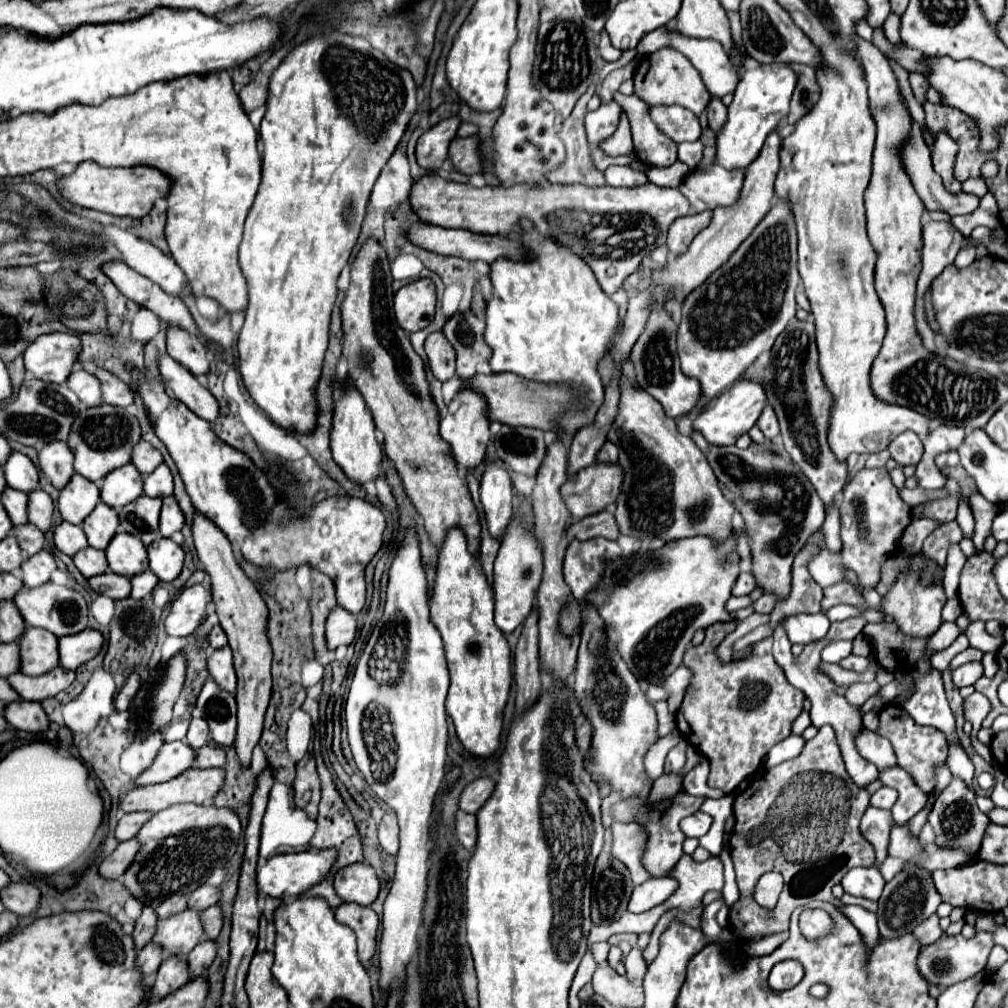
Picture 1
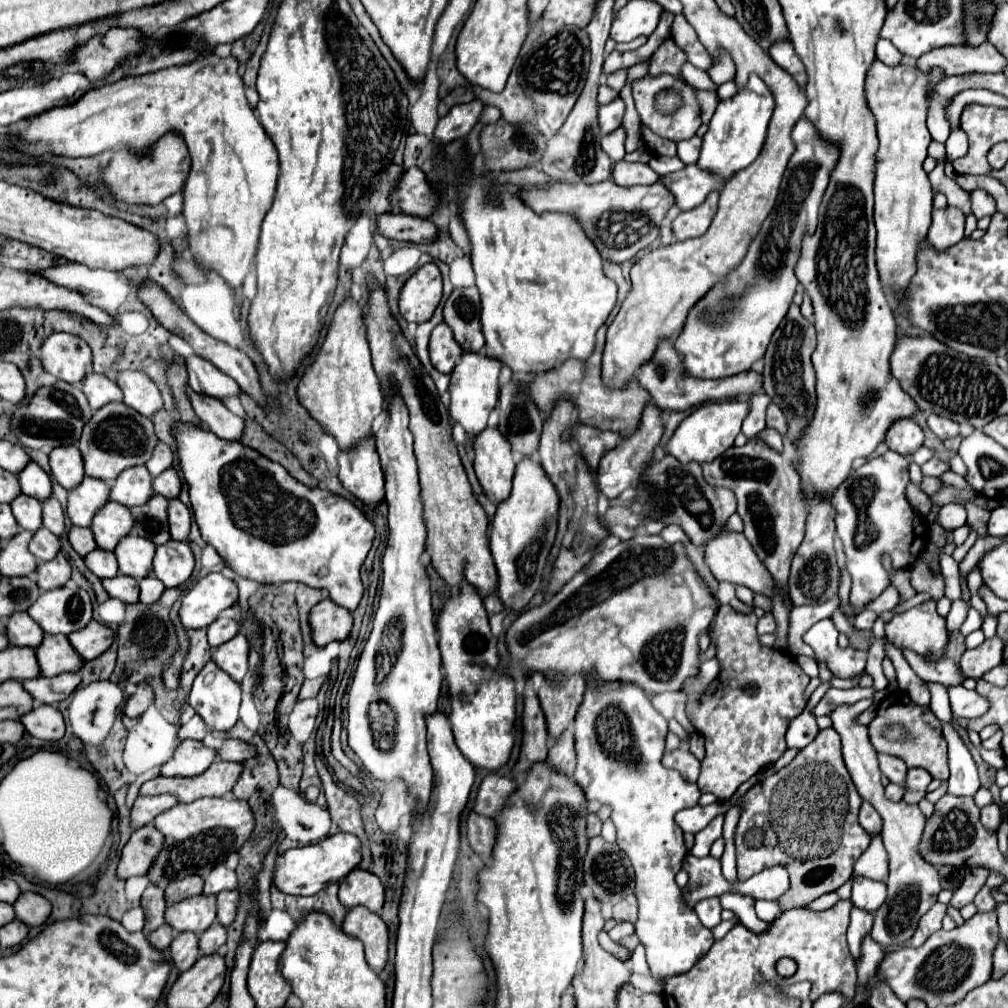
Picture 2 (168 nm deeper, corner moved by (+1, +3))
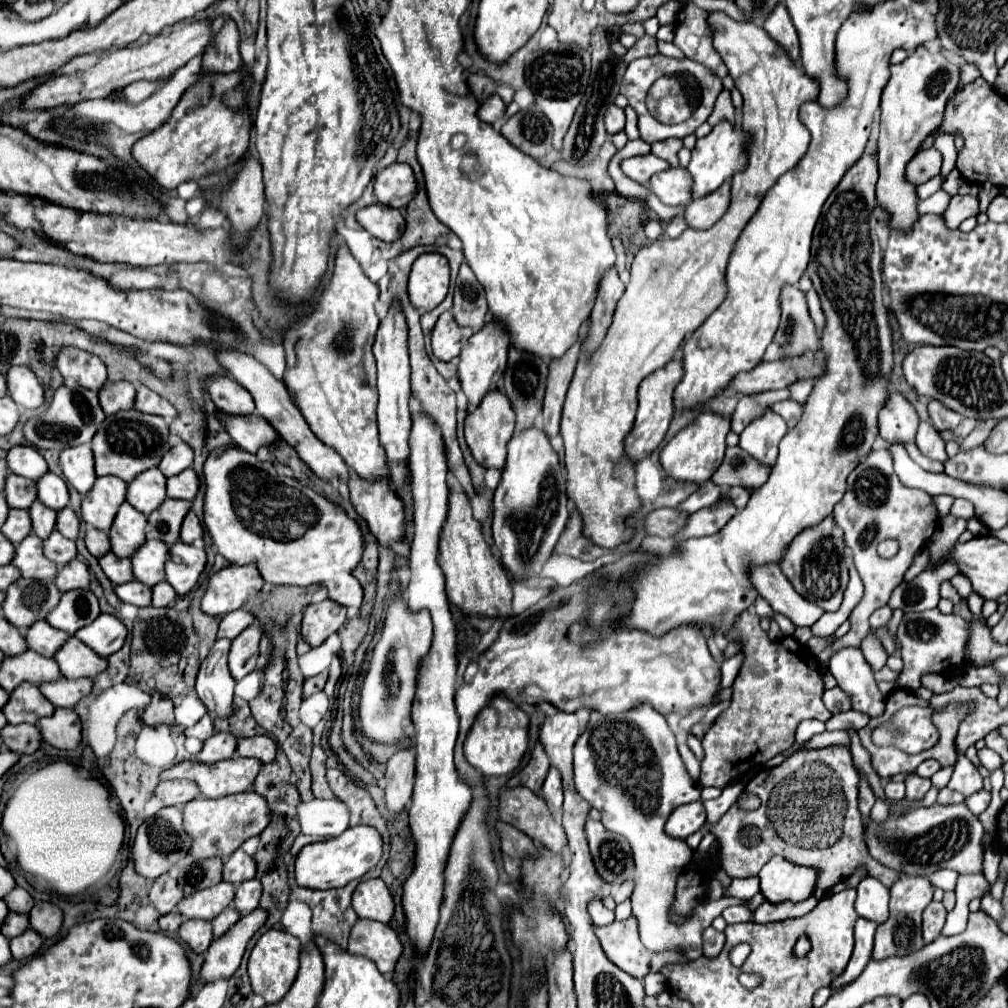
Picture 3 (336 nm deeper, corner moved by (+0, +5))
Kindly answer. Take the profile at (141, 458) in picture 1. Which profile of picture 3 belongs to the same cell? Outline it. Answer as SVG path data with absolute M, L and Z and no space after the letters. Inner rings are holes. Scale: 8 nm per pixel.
M180 443L180 445L172 447L172 449L164 455L164 459L162 459L162 463L158 465L158 469L160 469L166 477L170 477L170 475L178 475L178 473L182 473L184 469L188 469L188 467L192 465L192 461L194 461L194 451L192 451L186 443Z

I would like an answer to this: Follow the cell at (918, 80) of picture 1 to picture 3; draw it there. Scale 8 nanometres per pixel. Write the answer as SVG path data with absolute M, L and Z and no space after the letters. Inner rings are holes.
M942 133L936 141L934 141L934 149L938 149L944 155L944 163L942 163L942 171L940 173L950 173L956 165L956 147L954 147L954 139L948 133Z

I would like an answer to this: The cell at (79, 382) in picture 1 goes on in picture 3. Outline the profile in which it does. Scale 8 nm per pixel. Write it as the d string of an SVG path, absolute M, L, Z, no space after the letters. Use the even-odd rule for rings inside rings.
M126 381L118 383L108 383L100 391L100 405L106 411L106 415L114 415L122 409L132 409L134 407L134 397L136 397L136 387Z

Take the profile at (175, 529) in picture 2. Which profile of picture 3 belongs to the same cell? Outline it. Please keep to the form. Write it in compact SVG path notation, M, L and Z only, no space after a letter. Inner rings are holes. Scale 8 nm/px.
M190 511L182 523L182 531L180 531L180 539L184 543L194 543L196 539L202 539L204 535L204 527L200 523L200 519Z

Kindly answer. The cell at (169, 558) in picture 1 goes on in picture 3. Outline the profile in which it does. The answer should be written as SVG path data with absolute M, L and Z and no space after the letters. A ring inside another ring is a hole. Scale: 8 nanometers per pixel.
M174 543L166 561L166 581L178 595L186 595L200 579L206 567L206 551L186 543Z

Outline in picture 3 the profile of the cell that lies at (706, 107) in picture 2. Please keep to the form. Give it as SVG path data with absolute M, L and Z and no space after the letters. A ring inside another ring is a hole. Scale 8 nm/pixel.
M726 89L720 93L720 99L716 101L712 115L708 117L708 123L710 123L710 125L718 125L720 121L730 121L730 123L734 123L734 105L732 105L730 91L726 91Z

